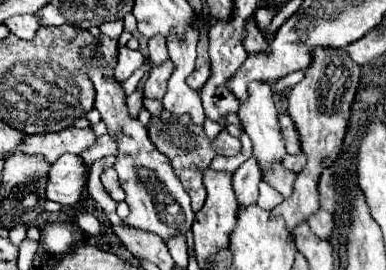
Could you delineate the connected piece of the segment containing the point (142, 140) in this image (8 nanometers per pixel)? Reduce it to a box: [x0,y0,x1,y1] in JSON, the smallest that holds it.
[90,36,194,244]

